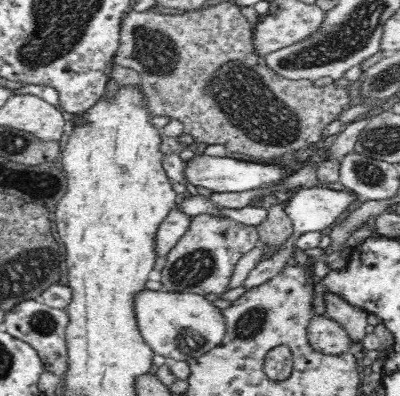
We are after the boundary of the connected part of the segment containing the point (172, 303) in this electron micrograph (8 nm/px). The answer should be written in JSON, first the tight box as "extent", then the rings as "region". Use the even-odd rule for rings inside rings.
{"extent":[134,288,224,362],"region":[[[143,288],[134,293],[134,318],[143,341],[153,350],[153,353],[165,357],[167,362],[198,358],[213,346],[217,346],[224,336],[222,312],[215,308],[211,301],[205,299],[201,293],[164,292],[162,289]]]}

